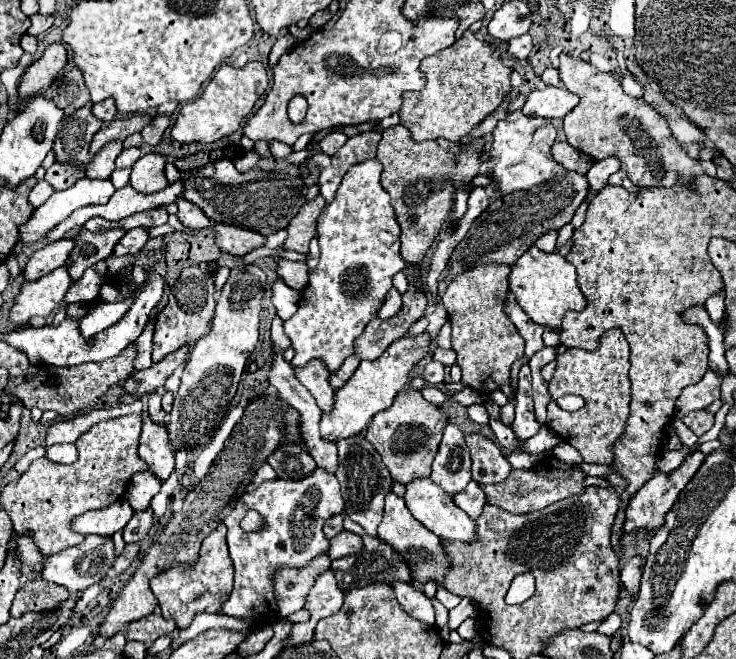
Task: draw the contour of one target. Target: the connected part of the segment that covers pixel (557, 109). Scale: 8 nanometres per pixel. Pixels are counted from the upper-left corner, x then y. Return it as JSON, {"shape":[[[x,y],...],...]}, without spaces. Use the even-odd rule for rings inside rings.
{"shape":[[[544,86],[540,90],[530,92],[522,112],[526,116],[540,116],[540,118],[564,118],[572,108],[578,104],[578,96],[570,94],[564,88]]]}

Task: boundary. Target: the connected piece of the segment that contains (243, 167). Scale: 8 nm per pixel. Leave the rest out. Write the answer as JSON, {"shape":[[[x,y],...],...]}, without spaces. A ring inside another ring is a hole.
{"shape":[[[252,149],[246,151],[244,156],[234,161],[234,165],[237,168],[237,170],[241,172],[246,172],[252,169],[254,166],[256,166],[258,160],[259,160],[259,155],[256,153],[254,149]],[[248,153],[255,153],[255,154],[252,154],[253,156],[250,156],[251,154]]]}

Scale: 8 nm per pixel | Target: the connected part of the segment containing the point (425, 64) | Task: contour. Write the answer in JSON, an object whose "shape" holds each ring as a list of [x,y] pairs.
{"shape":[[[466,30],[450,48],[424,58],[420,62],[420,72],[426,76],[426,88],[404,94],[400,108],[400,124],[412,132],[416,142],[436,138],[446,138],[450,142],[462,140],[492,114],[510,92],[512,68],[504,66],[504,62],[494,56],[494,48],[478,40],[472,30]]]}

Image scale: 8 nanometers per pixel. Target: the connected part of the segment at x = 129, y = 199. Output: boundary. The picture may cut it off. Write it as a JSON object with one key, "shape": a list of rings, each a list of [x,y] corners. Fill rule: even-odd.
{"shape":[[[176,182],[176,184],[168,186],[166,190],[162,190],[162,192],[140,194],[132,186],[124,186],[124,188],[116,190],[106,204],[102,204],[102,206],[86,206],[86,208],[76,210],[76,214],[70,214],[70,218],[64,220],[62,224],[58,224],[52,232],[48,232],[48,236],[44,240],[48,240],[48,242],[60,240],[72,228],[80,230],[82,224],[86,220],[90,220],[92,216],[100,216],[104,220],[122,220],[122,218],[132,216],[134,212],[174,204],[182,196],[182,188],[184,188],[184,184]]]}

